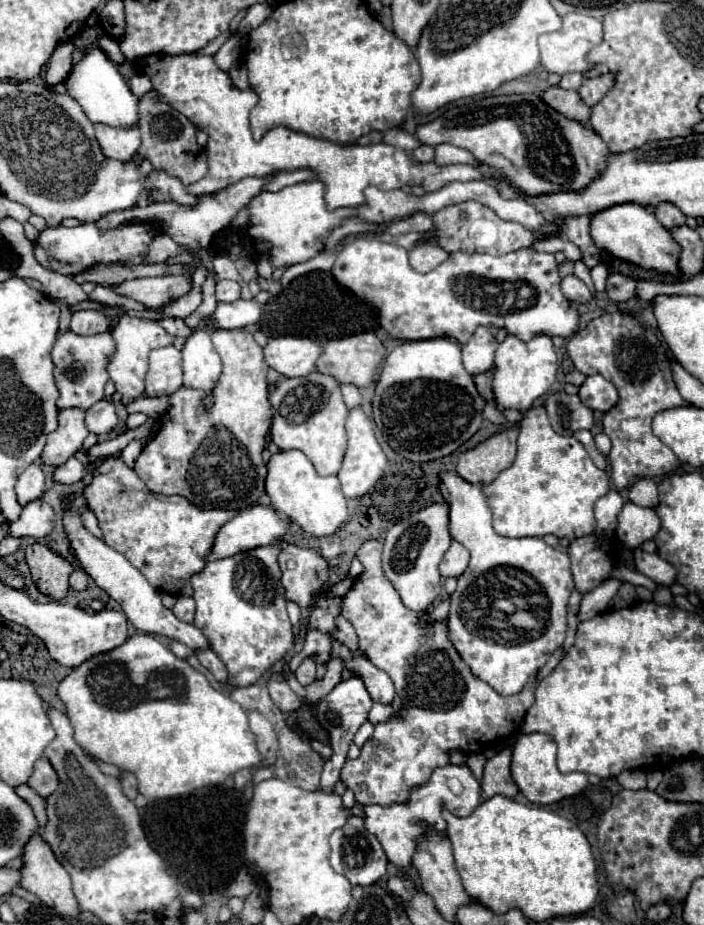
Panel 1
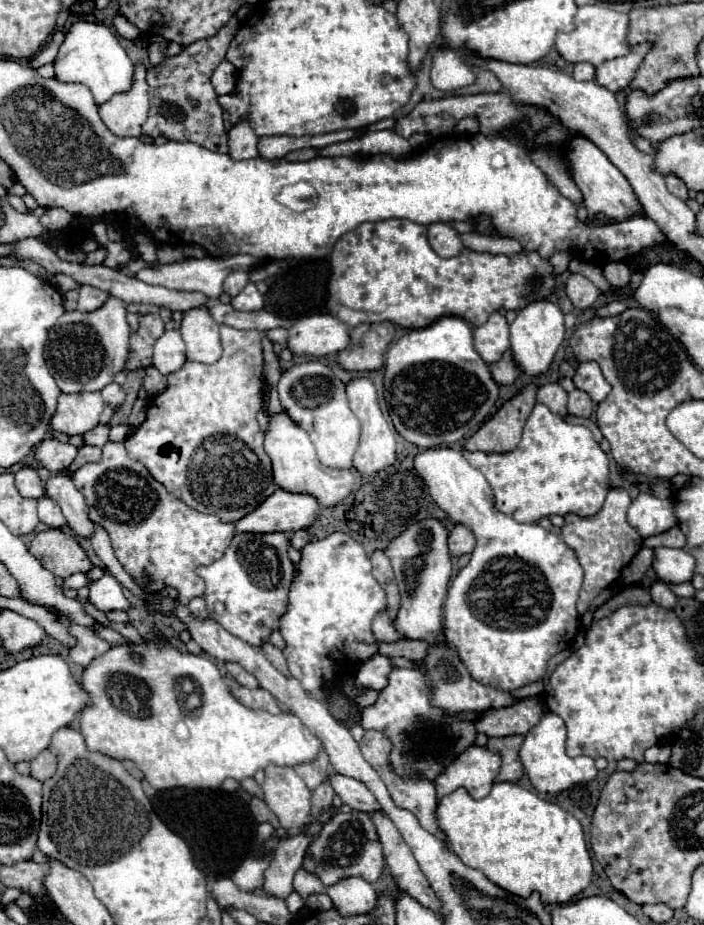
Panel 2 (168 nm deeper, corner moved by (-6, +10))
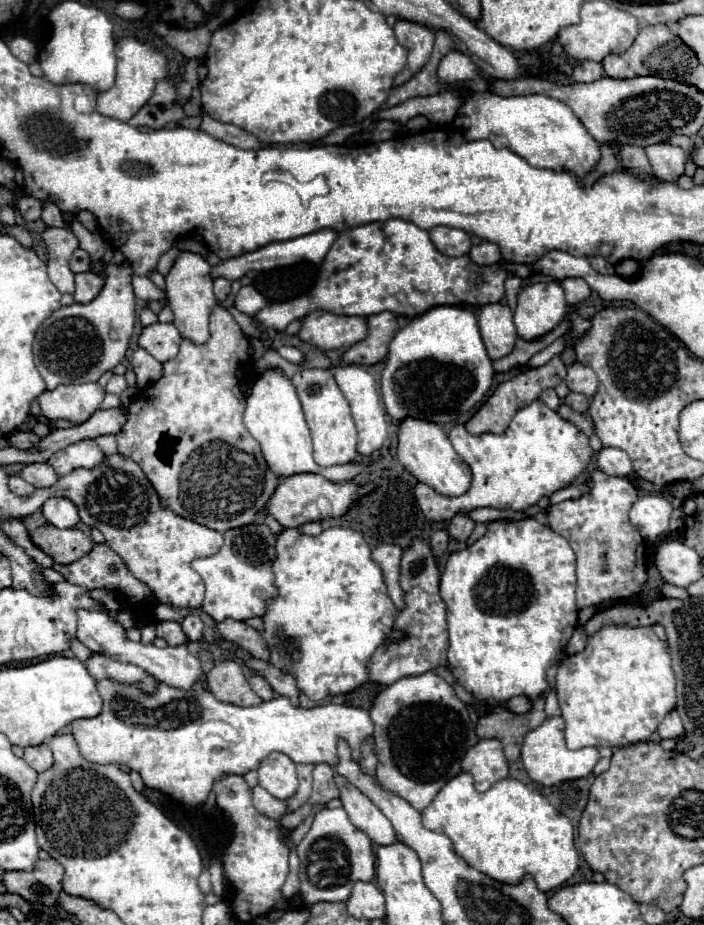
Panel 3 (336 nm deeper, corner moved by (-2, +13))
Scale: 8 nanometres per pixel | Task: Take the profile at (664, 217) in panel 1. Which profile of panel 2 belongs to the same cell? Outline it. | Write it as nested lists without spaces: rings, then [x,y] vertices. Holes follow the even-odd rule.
[[[667,175],[665,185],[667,185],[667,189],[669,189],[675,197],[687,201],[687,187],[685,187],[685,183],[683,183],[681,179],[677,179],[677,177],[673,177],[673,175]]]

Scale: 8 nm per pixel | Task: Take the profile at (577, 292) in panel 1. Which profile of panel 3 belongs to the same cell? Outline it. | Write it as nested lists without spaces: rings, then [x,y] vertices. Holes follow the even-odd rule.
[[[565,278],[561,284],[565,288],[565,296],[567,296],[567,302],[571,306],[579,304],[581,300],[585,300],[591,294],[589,284],[583,278]]]

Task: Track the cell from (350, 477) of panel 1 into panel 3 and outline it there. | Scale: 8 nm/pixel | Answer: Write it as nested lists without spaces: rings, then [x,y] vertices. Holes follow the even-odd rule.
[[[341,364],[333,370],[335,382],[341,388],[343,396],[347,398],[349,406],[351,406],[351,416],[355,420],[357,426],[357,434],[359,434],[359,444],[357,450],[361,456],[371,456],[375,450],[379,450],[383,446],[383,442],[387,440],[387,422],[385,422],[385,408],[379,400],[379,392],[377,392],[377,384],[373,380],[373,376],[363,368],[363,366],[355,366],[355,364]]]

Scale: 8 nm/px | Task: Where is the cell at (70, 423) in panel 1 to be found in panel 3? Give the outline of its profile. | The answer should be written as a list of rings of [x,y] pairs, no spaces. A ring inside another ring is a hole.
[[[97,382],[87,384],[61,384],[51,392],[39,394],[37,402],[41,414],[49,420],[69,420],[73,424],[85,422],[103,402],[105,390]]]

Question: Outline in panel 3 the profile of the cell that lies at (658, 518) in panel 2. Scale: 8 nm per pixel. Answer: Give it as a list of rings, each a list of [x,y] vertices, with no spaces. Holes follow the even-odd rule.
[[[643,494],[631,506],[629,520],[645,538],[645,542],[653,544],[661,534],[669,530],[673,507],[661,494]]]

